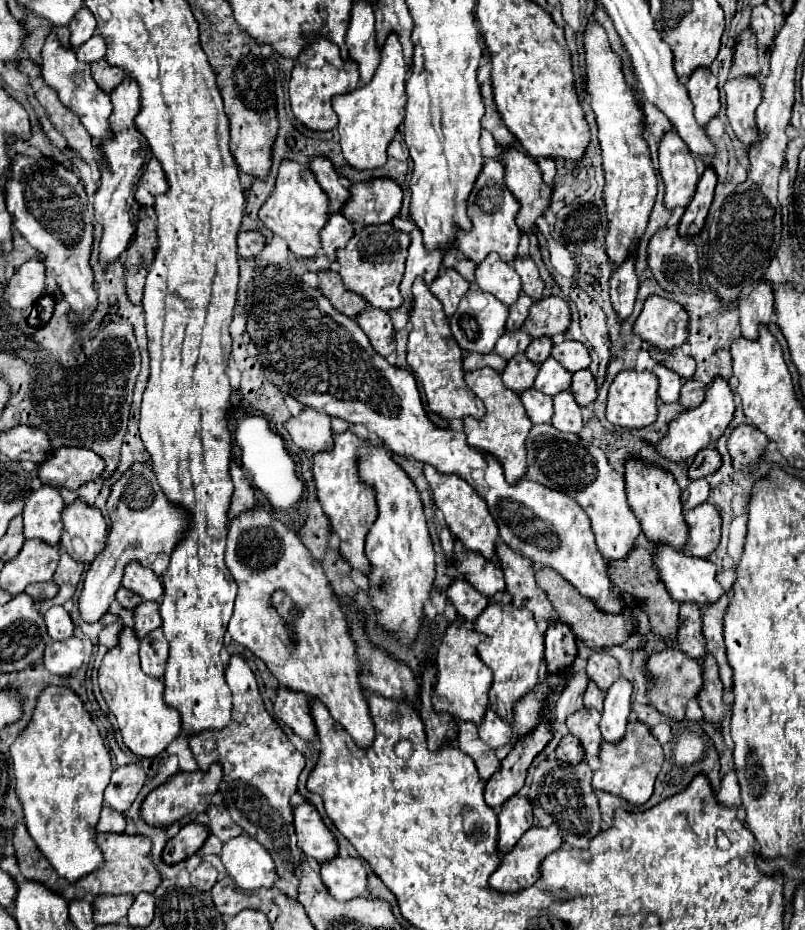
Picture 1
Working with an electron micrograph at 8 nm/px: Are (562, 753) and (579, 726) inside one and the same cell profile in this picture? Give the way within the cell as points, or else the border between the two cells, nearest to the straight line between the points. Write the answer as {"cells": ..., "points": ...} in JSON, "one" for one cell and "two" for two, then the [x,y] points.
{"cells":"two","points":[[565,731],[568,731],[571,735],[574,735],[581,742],[582,748],[584,749],[585,759]]}

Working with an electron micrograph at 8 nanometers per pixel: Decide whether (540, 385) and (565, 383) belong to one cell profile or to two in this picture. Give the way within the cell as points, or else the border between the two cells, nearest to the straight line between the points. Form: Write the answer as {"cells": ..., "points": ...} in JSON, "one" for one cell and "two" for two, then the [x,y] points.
{"cells":"one","points":[[544,378]]}

